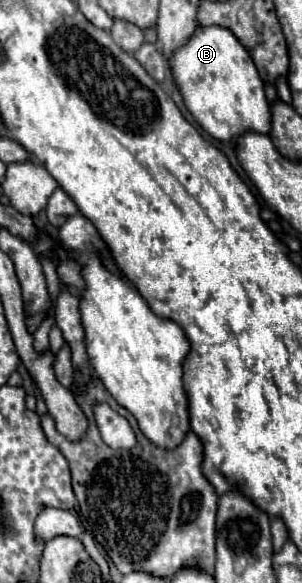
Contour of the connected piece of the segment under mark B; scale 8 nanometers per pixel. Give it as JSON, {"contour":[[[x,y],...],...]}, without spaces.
{"contour":[[[198,25],[188,43],[168,57],[168,65],[186,109],[214,139],[230,145],[234,135],[246,131],[266,135],[270,131],[270,105],[264,95],[264,83],[250,53],[230,29],[220,25]]]}

